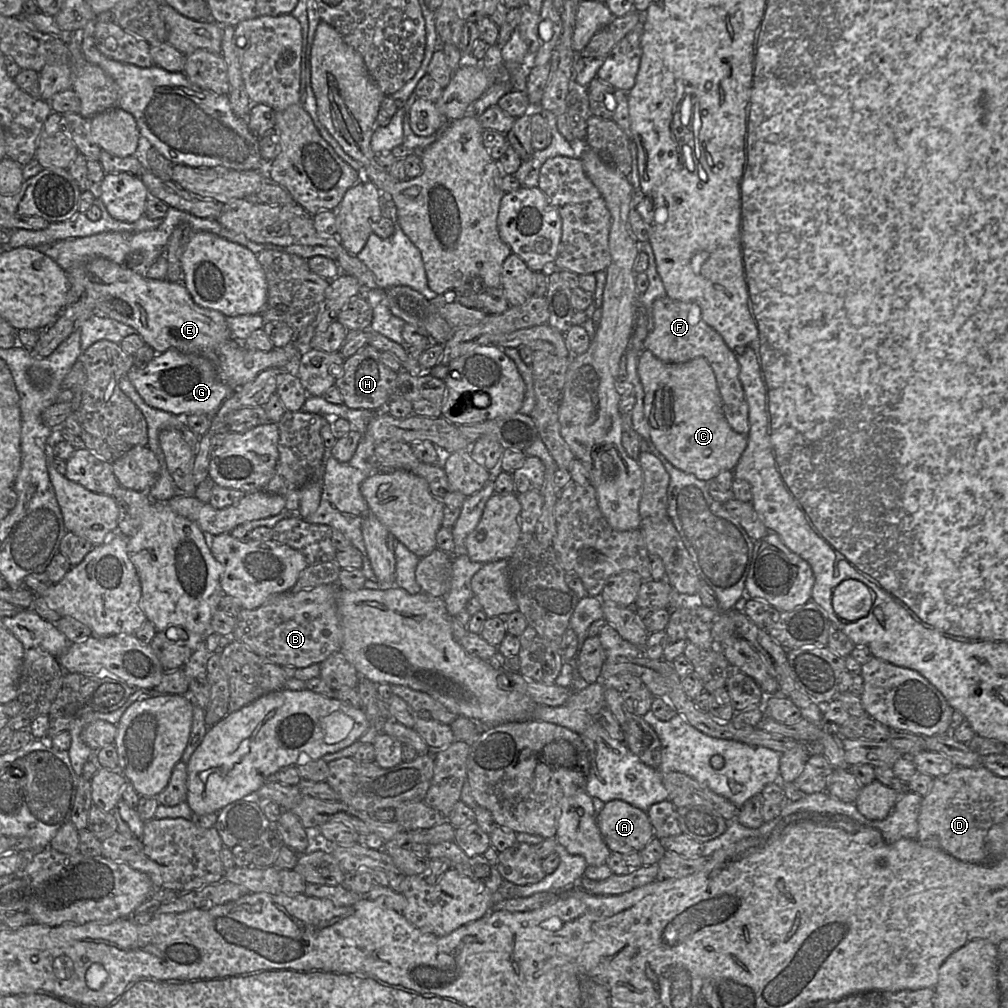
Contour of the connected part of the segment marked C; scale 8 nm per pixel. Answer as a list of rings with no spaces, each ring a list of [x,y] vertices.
[[[644,349],[638,356],[637,373],[644,391],[644,419],[651,441],[675,468],[710,481],[722,471],[733,471],[747,446],[747,436],[735,431],[726,420],[715,374],[703,357],[685,363],[665,363]]]

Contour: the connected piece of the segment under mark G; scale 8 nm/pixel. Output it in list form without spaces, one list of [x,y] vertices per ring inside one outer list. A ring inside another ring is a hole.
[[[176,349],[156,355],[145,368],[132,368],[127,378],[147,405],[176,416],[195,413],[212,416],[234,392],[219,380],[213,365],[207,359]]]

